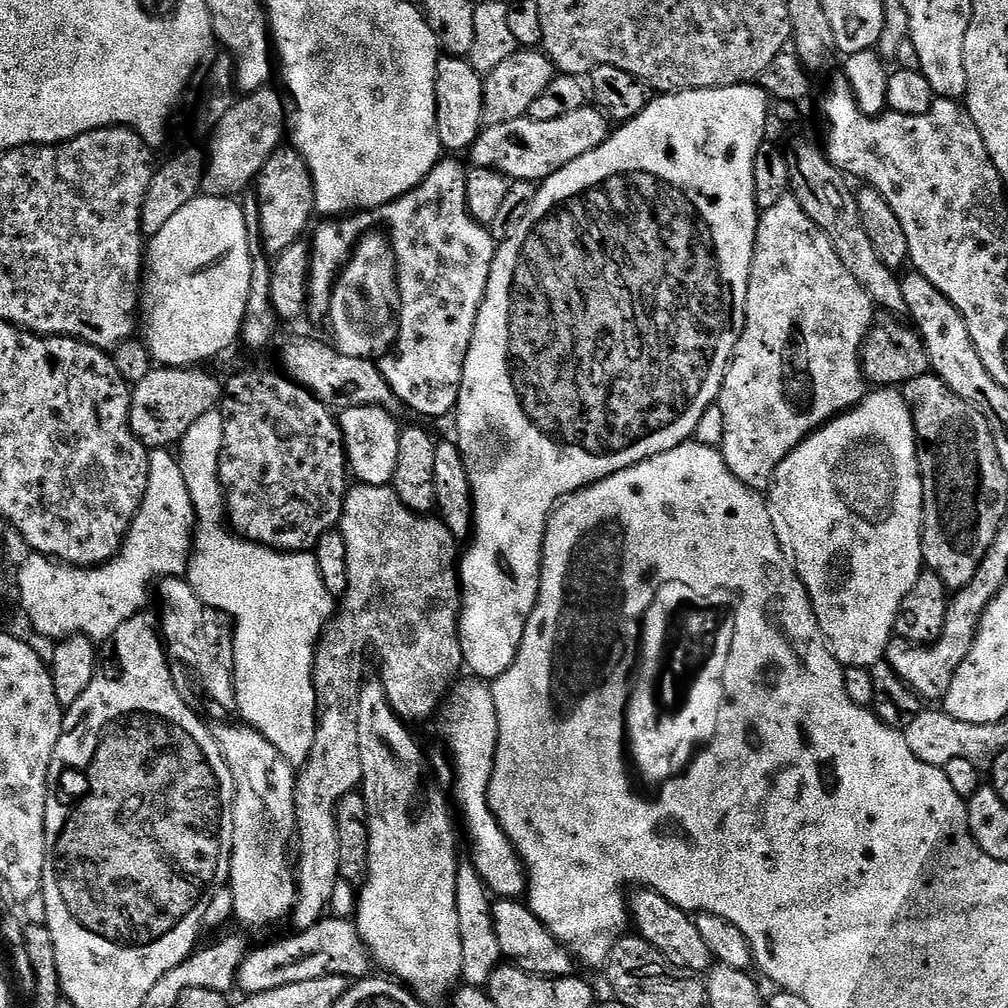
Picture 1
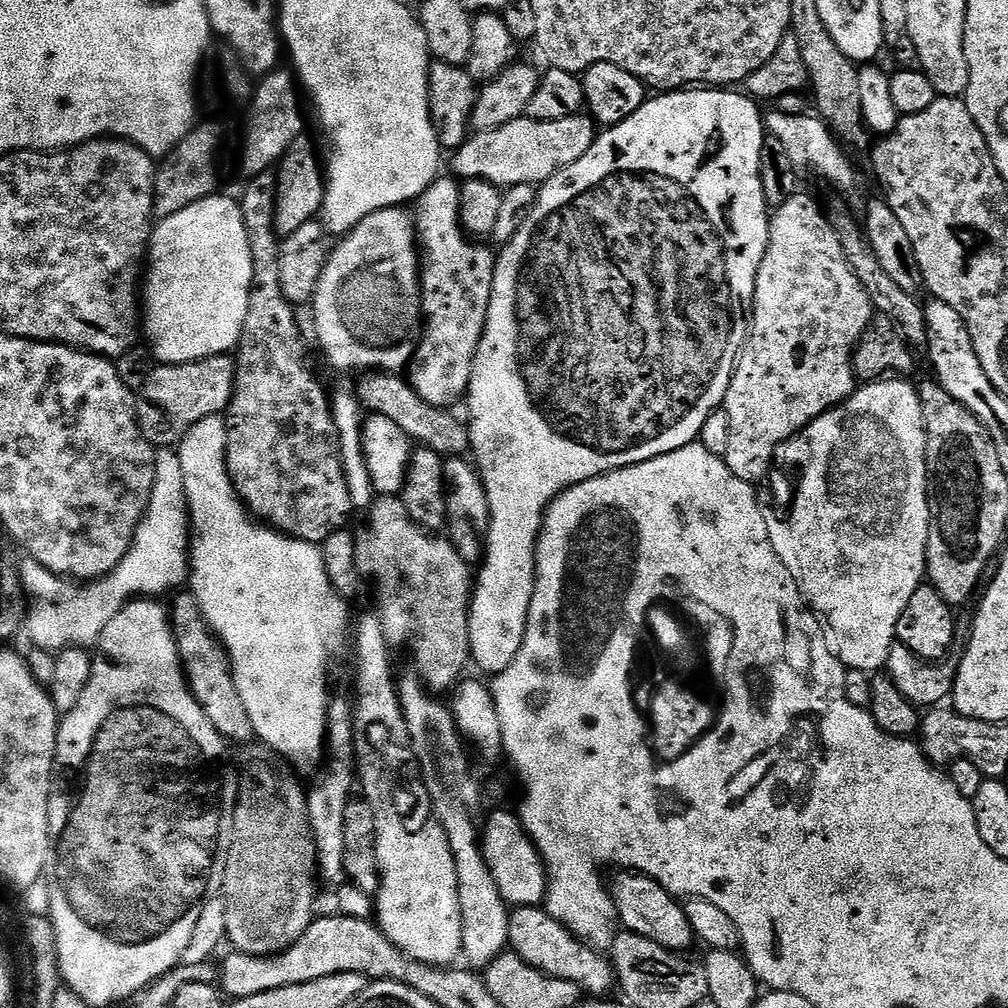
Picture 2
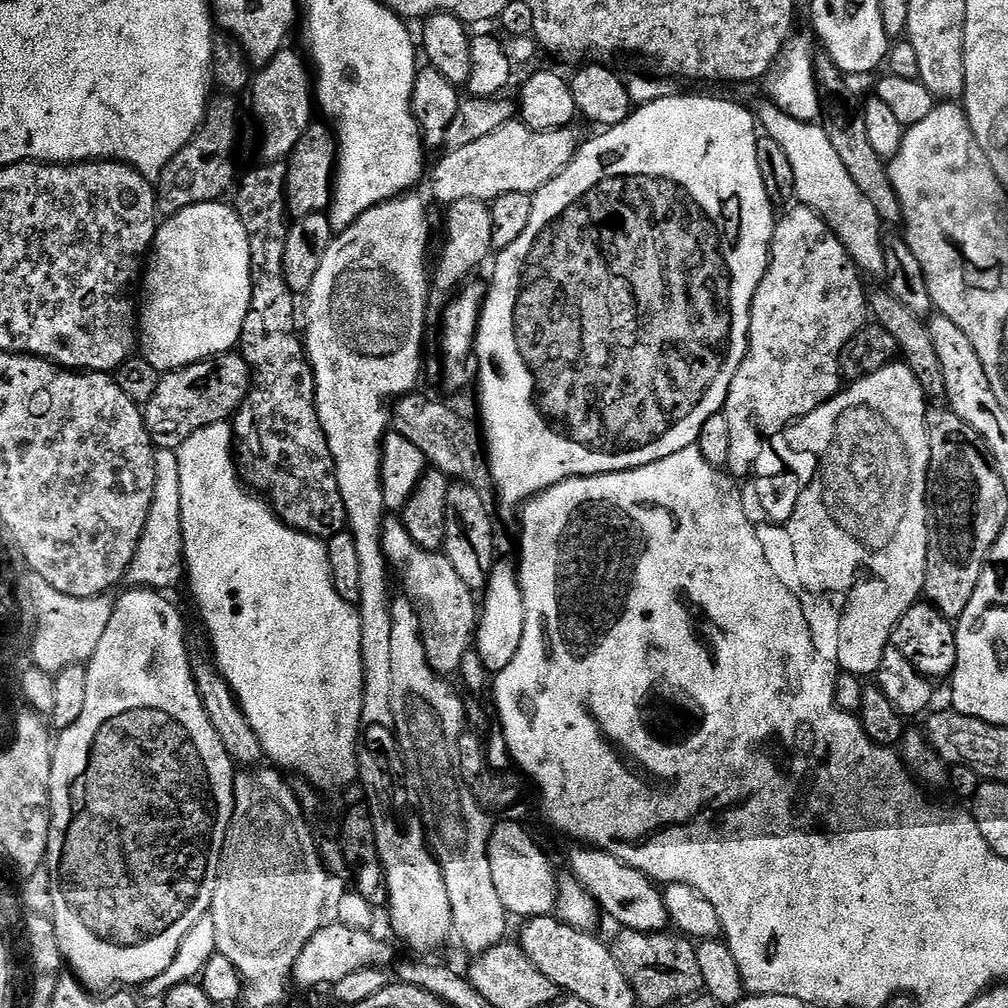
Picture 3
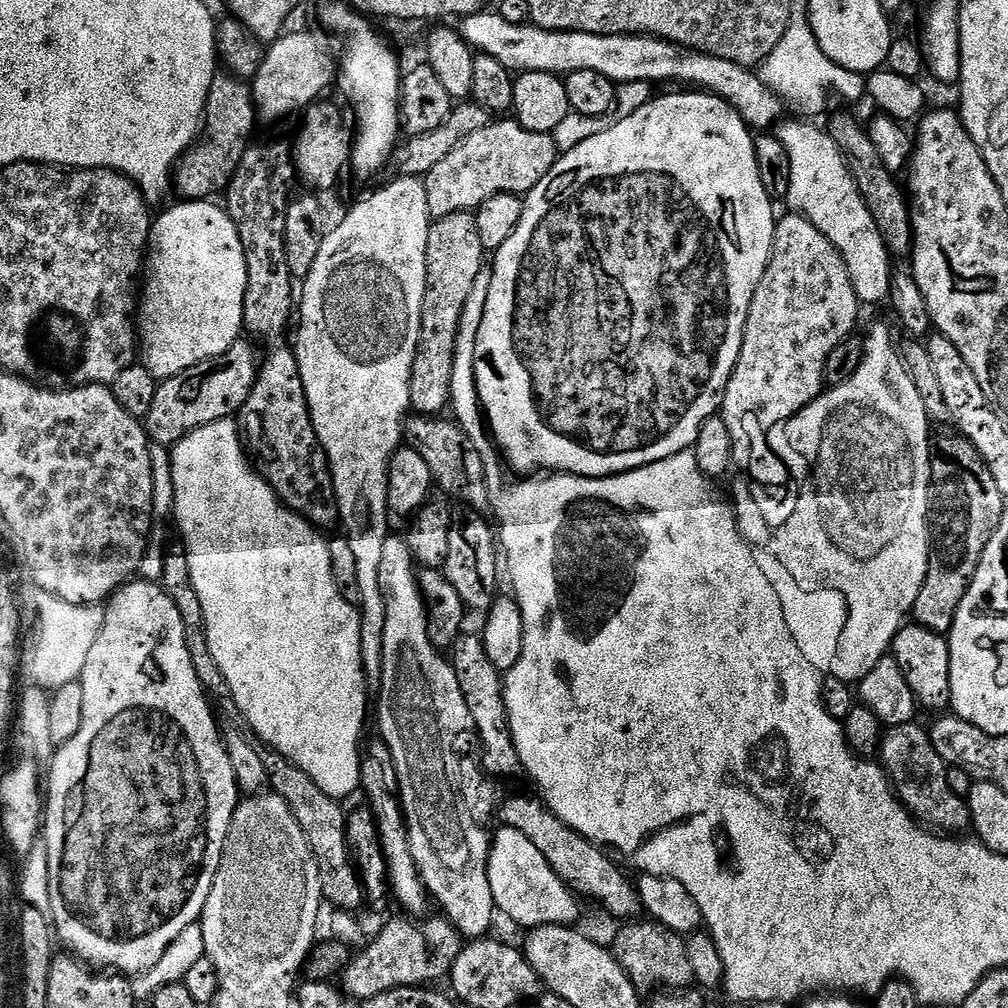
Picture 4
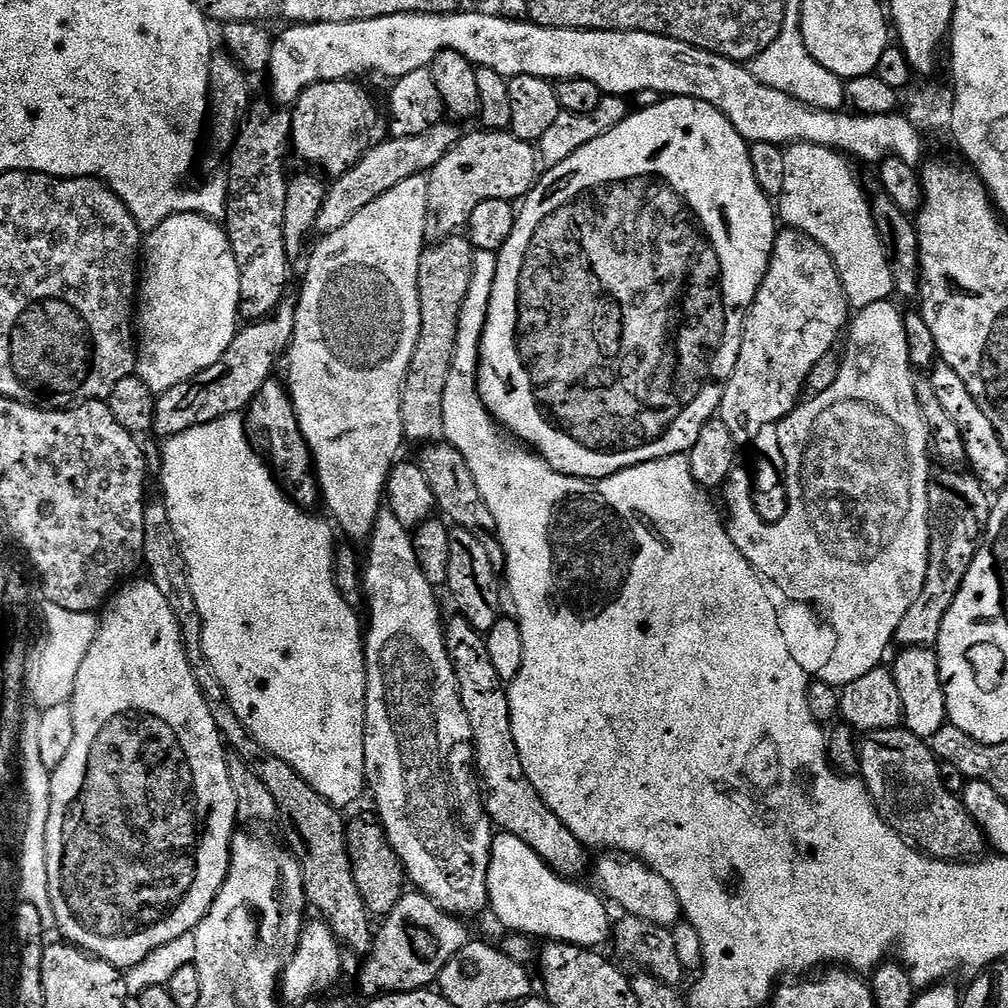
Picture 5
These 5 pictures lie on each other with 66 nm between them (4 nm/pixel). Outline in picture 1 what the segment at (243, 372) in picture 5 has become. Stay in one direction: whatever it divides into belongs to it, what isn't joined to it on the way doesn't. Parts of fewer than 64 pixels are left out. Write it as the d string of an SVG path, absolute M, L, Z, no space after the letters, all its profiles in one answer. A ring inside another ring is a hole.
M200 366L186 368L153 367L142 382L131 389L132 409L130 426L132 435L141 440L149 450L171 449L207 412L213 411L222 400L222 384Z

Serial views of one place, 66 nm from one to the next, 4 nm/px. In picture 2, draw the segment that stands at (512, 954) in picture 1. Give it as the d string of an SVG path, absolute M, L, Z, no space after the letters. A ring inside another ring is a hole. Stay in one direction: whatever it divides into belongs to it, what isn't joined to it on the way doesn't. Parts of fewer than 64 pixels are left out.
M539 907L518 908L508 918L508 948L515 952L525 965L557 980L566 980L577 989L585 988L596 996L604 996L614 988L612 965L599 951L591 950L577 940L568 929Z

